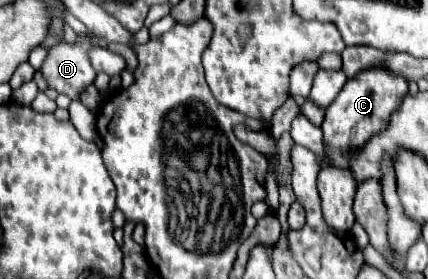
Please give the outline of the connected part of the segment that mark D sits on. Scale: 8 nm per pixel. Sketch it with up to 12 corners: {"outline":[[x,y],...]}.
{"outline":[[88,40],[60,42],[42,66],[48,86],[70,100],[94,82]]}

